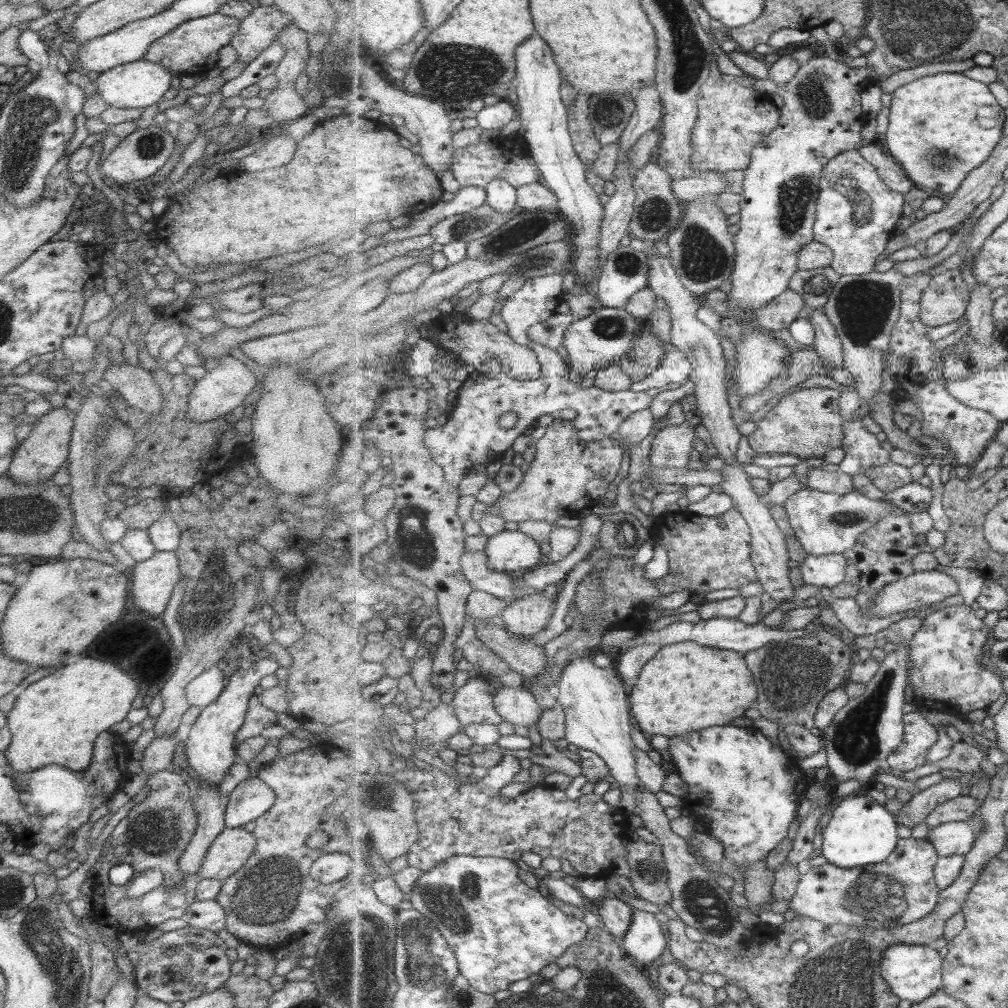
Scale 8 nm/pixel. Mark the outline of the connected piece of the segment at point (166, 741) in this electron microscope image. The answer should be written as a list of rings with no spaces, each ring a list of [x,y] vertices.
[[[178,733],[155,740],[144,750],[144,758],[141,765],[146,775],[150,776],[156,772],[169,771],[172,768],[172,760],[176,746],[180,744]]]

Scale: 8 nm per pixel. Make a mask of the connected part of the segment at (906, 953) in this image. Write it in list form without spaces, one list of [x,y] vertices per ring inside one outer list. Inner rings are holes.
[[[900,943],[884,953],[883,978],[901,999],[912,1003],[924,1002],[943,988],[945,982],[945,957],[930,945]]]

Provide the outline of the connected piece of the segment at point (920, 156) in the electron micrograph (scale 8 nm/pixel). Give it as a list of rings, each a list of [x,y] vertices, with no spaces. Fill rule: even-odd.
[[[943,72],[915,80],[894,94],[892,126],[888,136],[888,150],[899,160],[918,184],[955,195],[972,171],[980,168],[999,146],[1005,136],[1006,107],[996,100],[990,84],[966,76],[966,73]]]

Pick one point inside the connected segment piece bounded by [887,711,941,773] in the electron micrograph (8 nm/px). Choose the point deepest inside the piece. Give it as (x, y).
(921, 735)

